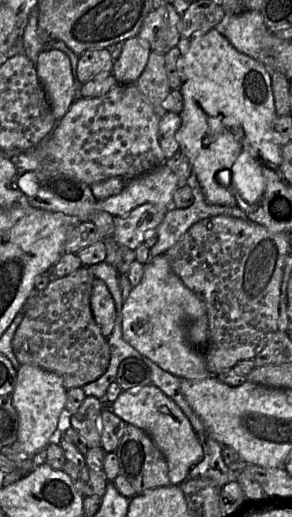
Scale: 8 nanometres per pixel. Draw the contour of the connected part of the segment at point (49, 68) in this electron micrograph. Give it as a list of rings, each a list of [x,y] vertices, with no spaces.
[[[49,49],[39,54],[35,67],[56,121],[59,121],[76,99],[71,61],[63,51]]]

